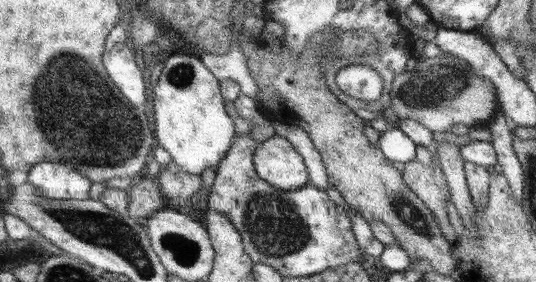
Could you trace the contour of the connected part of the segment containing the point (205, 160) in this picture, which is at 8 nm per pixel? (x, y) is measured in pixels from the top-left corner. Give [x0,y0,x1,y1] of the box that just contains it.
[154,54,234,174]

